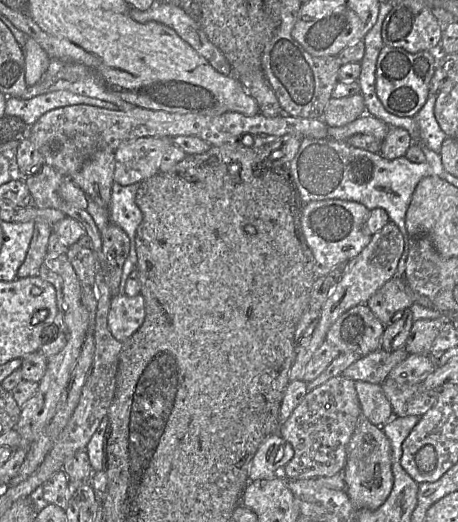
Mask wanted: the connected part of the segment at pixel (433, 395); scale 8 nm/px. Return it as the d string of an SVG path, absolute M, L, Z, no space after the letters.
M388 377L381 385L391 404L394 416L421 417L437 402L439 391L426 389L422 383L399 383Z

